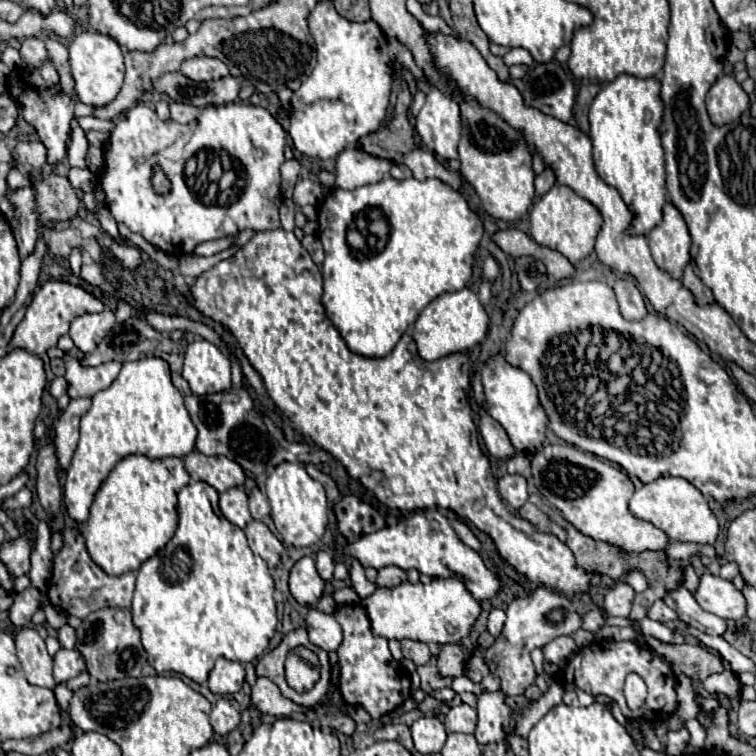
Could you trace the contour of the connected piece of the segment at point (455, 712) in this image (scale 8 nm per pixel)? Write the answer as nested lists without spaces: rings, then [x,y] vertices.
[[[458,704],[450,706],[446,712],[446,722],[444,728],[446,732],[462,732],[462,734],[472,734],[476,730],[476,710],[470,708],[468,704]]]

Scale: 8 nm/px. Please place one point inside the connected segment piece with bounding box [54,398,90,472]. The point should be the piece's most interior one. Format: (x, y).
(66, 432)

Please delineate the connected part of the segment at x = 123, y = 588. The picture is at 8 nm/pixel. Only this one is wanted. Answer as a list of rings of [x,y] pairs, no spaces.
[[[66,528],[62,530],[62,540],[64,546],[62,550],[54,556],[52,562],[52,582],[48,586],[48,598],[54,606],[62,608],[66,614],[76,616],[76,618],[86,618],[90,612],[98,612],[108,606],[116,608],[130,608],[132,602],[132,592],[134,592],[134,574],[122,574],[122,576],[110,576],[106,574],[100,566],[94,564],[90,558],[84,536],[76,528]]]

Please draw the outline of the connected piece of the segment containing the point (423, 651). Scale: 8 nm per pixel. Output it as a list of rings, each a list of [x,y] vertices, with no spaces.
[[[402,640],[400,646],[402,646],[404,658],[412,660],[416,666],[422,666],[422,664],[426,664],[426,662],[430,660],[430,648],[428,648],[428,644],[424,644],[424,642]]]

